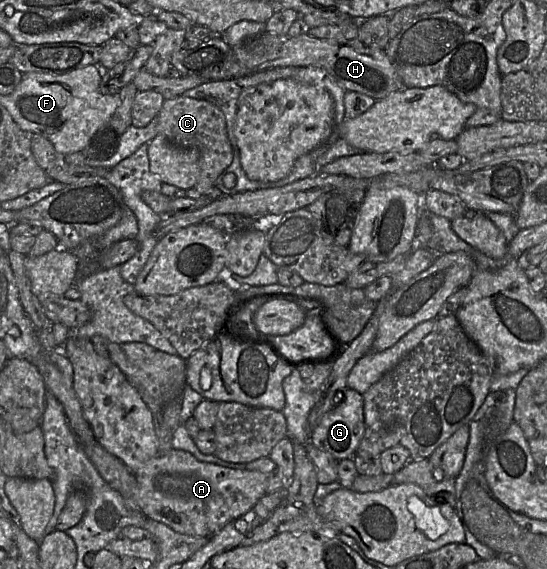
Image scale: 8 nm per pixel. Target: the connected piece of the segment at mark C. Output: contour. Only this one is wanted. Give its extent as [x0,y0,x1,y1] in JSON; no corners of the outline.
[157,96,233,196]

